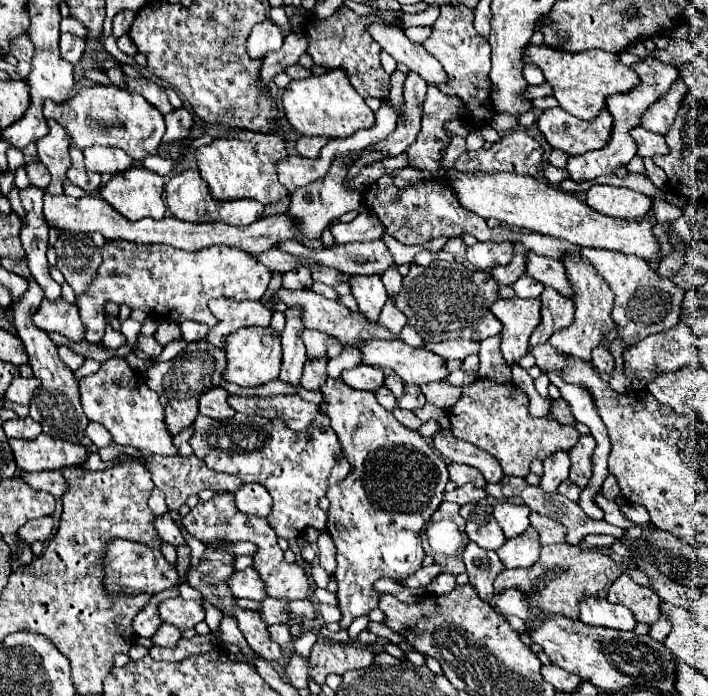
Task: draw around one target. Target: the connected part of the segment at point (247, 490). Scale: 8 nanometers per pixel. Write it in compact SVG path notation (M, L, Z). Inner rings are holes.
M243 484L237 492L233 492L235 496L235 506L243 512L243 514L251 514L251 516L269 516L271 512L271 496L267 492L265 486L261 484Z

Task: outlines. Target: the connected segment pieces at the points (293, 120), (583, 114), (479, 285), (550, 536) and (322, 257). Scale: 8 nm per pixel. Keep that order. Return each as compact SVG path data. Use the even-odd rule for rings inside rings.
M339 68L327 70L321 76L311 76L305 80L291 80L283 94L283 108L289 124L303 136L327 136L327 138L347 138L361 128L371 128L375 124L373 110L355 92L347 74Z
M541 44L541 46L529 46L525 50L525 62L537 64L545 74L545 80L553 86L553 96L557 98L559 106L583 120L593 120L595 116L599 116L599 112L605 108L607 96L631 92L641 84L639 76L629 66L625 66L619 60L619 56L605 50L567 54L567 52L551 50Z
M435 262L431 266L409 266L397 308L407 316L425 342L465 338L481 342L501 332L501 322L491 314L491 304L499 300L499 282L489 272L471 272L457 262Z
M535 512L529 514L529 522L539 532L539 544L541 546L563 542L563 528L559 528L559 524L555 524L555 522L551 522L545 516L539 516Z
M383 240L377 242L357 242L357 244L335 244L323 252L307 252L301 244L283 244L283 250L295 256L311 256L323 266L335 268L339 272L355 274L383 274L387 268L395 266L391 252Z

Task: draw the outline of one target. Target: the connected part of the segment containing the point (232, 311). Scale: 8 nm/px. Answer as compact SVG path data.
M219 298L211 300L209 304L211 312L217 316L219 324L209 330L209 342L215 346L225 344L225 338L239 328L249 326L269 326L271 324L271 310L267 310L257 300L231 300L231 298Z

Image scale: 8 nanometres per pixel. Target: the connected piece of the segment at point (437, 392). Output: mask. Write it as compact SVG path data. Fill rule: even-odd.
M429 382L429 384L423 384L421 390L423 390L427 402L435 404L441 410L449 410L463 396L461 388L451 386L447 382Z

